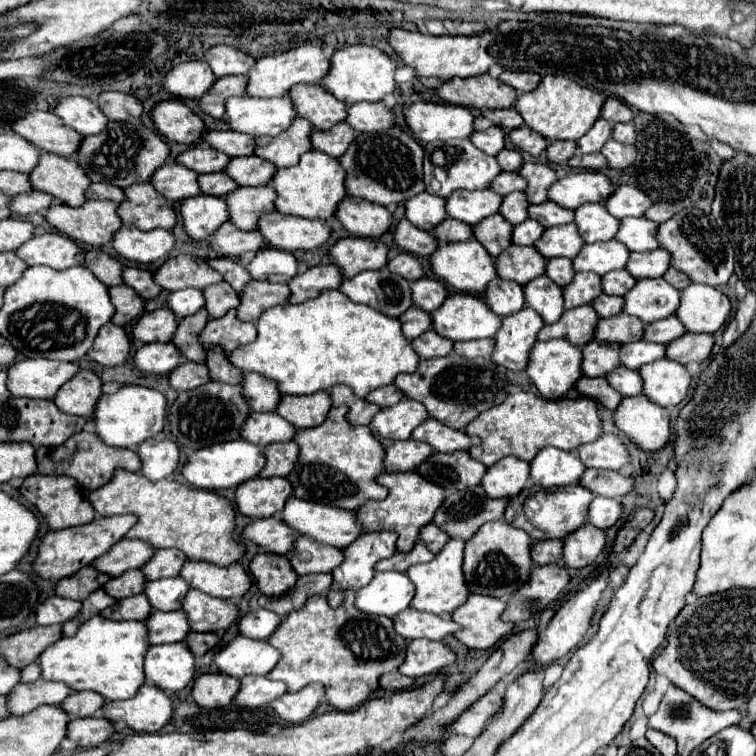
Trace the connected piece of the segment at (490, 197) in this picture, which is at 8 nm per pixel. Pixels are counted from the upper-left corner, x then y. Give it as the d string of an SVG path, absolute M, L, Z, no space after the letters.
M490 188L470 190L470 192L458 190L446 198L446 212L454 220L474 226L486 216L496 214L500 204L502 204L502 196L498 196Z

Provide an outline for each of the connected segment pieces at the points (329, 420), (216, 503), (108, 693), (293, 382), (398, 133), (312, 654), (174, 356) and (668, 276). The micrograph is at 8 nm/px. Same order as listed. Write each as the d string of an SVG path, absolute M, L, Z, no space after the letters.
M346 406L330 408L326 420L320 426L298 430L294 442L300 448L298 464L286 476L294 488L294 496L334 508L356 510L366 500L382 500L388 490L376 482L376 476L382 474L382 456L384 448L374 438L368 426L352 426L346 422Z
M116 470L112 480L102 488L88 492L86 500L100 516L110 514L134 514L138 516L138 524L130 528L126 538L138 538L154 550L160 548L178 548L188 560L210 562L216 566L230 566L238 562L244 554L244 546L232 540L234 528L234 506L230 500L222 498L210 490L198 490L194 486L178 484L172 480L150 482L140 474L132 474L126 470Z
M92 616L74 636L50 644L38 658L38 664L44 680L64 682L76 692L92 690L106 700L128 700L144 682L142 662L148 646L146 626L142 622L116 622Z
M324 290L314 300L302 304L278 304L262 312L256 330L258 338L228 354L228 362L242 372L248 370L268 376L278 384L280 394L314 394L318 390L328 390L334 384L346 384L358 398L364 398L368 392L388 386L398 374L414 372L420 362L416 352L410 348L410 342L402 336L396 318L388 318L370 306L352 302L340 290Z
M398 126L378 132L378 142L376 132L358 134L356 140L350 142L350 148L338 158L346 172L346 192L350 196L366 198L380 206L406 202L408 198L424 190L422 160L424 148L416 140L412 140L412 136L406 130Z
M354 590L344 592L344 600L336 610L326 604L324 596L310 596L310 600L306 600L306 604L298 612L290 612L284 618L284 622L278 626L278 632L270 636L268 644L282 652L282 660L278 660L272 672L266 674L268 678L282 680L288 686L288 692L298 692L308 684L320 682L326 688L328 704L340 710L362 704L378 688L378 678L402 664L406 652L406 640L394 632L390 618L370 616L354 608Z
M144 344L134 354L134 364L146 374L166 374L180 364L180 352L174 344Z
M668 268L666 270L666 274L662 276L670 286L674 286L674 288L680 288L680 290L684 290L688 284L690 284L690 280L682 274L682 272L678 272L676 268Z

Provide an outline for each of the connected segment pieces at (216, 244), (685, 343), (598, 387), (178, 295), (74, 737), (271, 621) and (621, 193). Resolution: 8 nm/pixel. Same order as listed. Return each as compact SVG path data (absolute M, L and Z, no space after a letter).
M230 222L222 224L222 228L218 228L218 232L212 234L208 244L212 250L228 258L240 258L246 252L258 252L266 246L260 232L242 232L234 228Z
M682 334L678 340L672 340L666 344L666 358L688 364L688 362L704 362L710 356L710 350L714 346L712 334Z
M582 376L578 380L578 384L574 386L574 390L582 396L588 396L592 400L596 400L598 404L606 406L608 410L614 410L620 402L620 394L614 392L614 388L608 386L608 382L604 378L588 378L588 376Z
M186 288L186 290L178 290L172 292L166 298L166 306L178 316L190 316L194 312L198 312L204 306L204 298L202 298L202 290L196 288Z
M76 718L68 722L66 738L82 748L94 748L112 734L112 724L104 718Z
M260 608L260 610L250 612L238 620L238 634L250 636L256 640L266 640L280 622L282 622L282 618L278 614Z
M618 186L614 190L614 196L610 196L610 200L604 202L606 210L614 216L614 218L626 218L626 216L642 216L646 212L646 208L650 208L650 198L634 188L634 186Z

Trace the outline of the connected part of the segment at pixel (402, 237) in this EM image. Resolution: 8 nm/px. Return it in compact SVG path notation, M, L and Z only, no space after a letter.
M400 220L396 230L394 230L394 242L398 248L402 248L408 254L414 256L428 256L434 252L438 242L430 232L424 232L410 224L408 220Z

